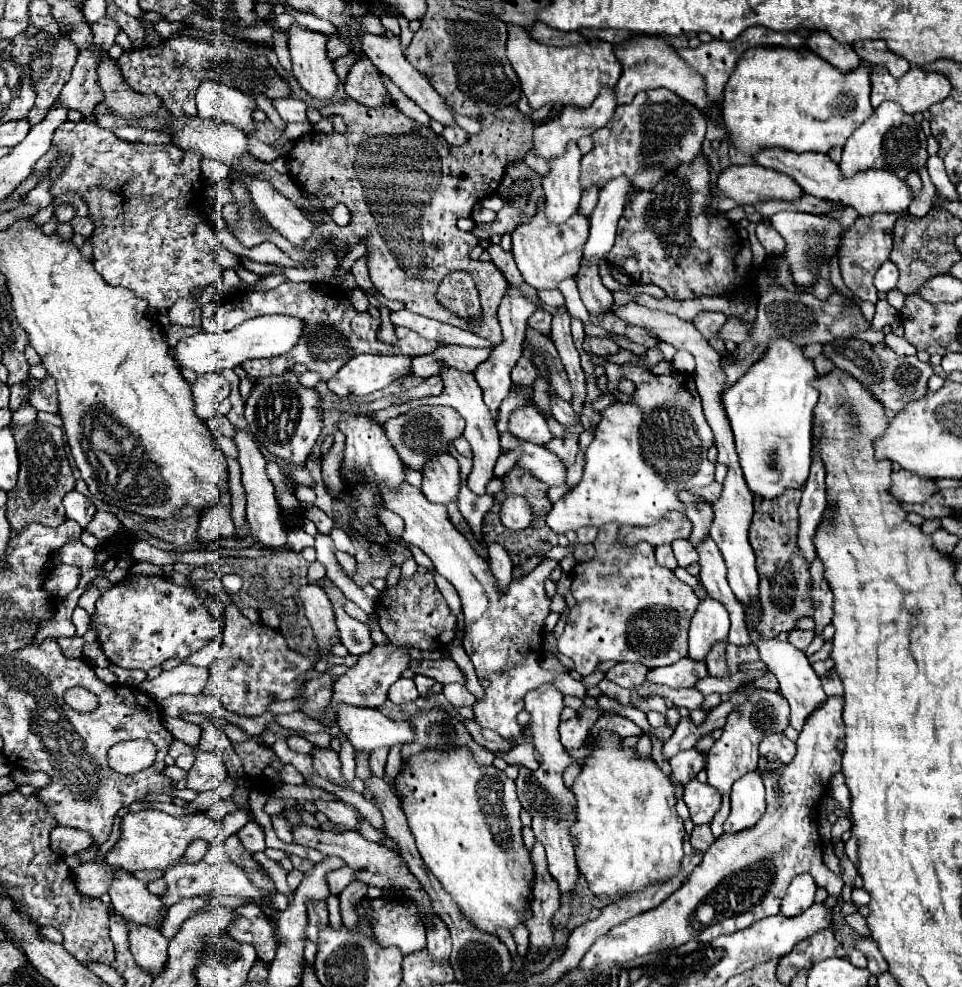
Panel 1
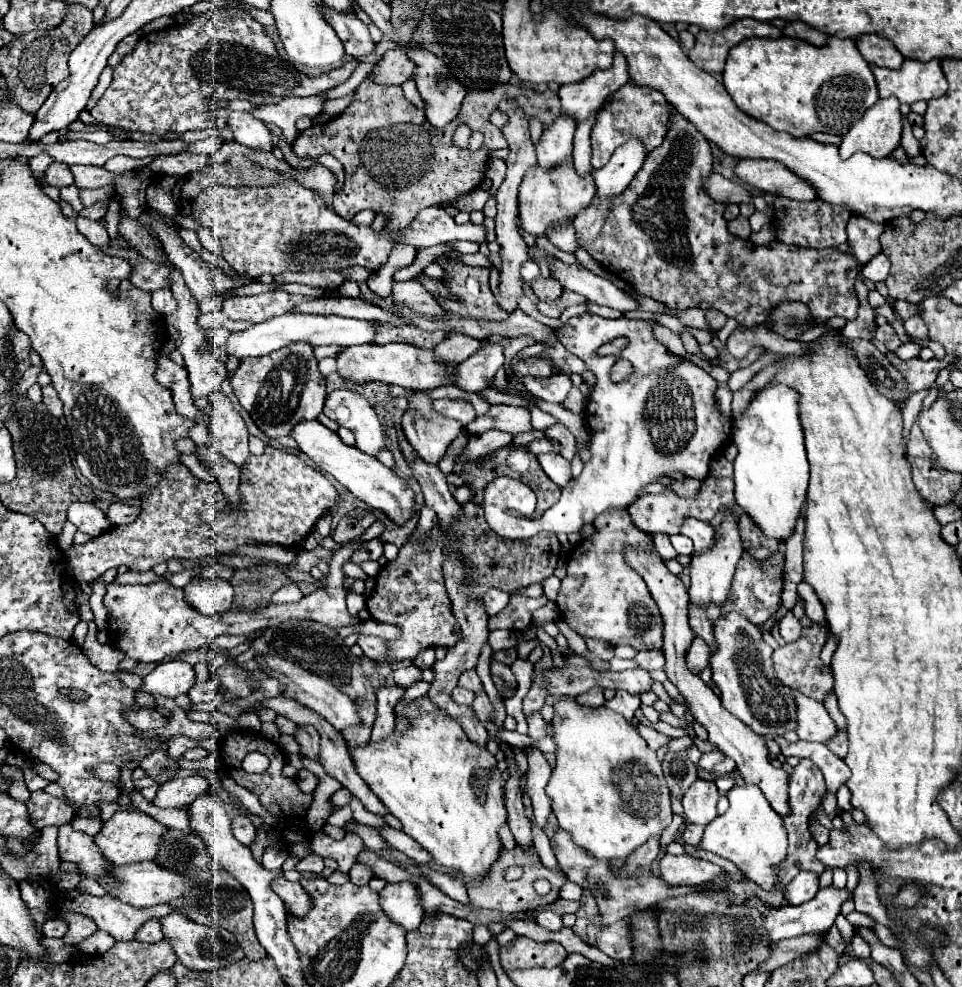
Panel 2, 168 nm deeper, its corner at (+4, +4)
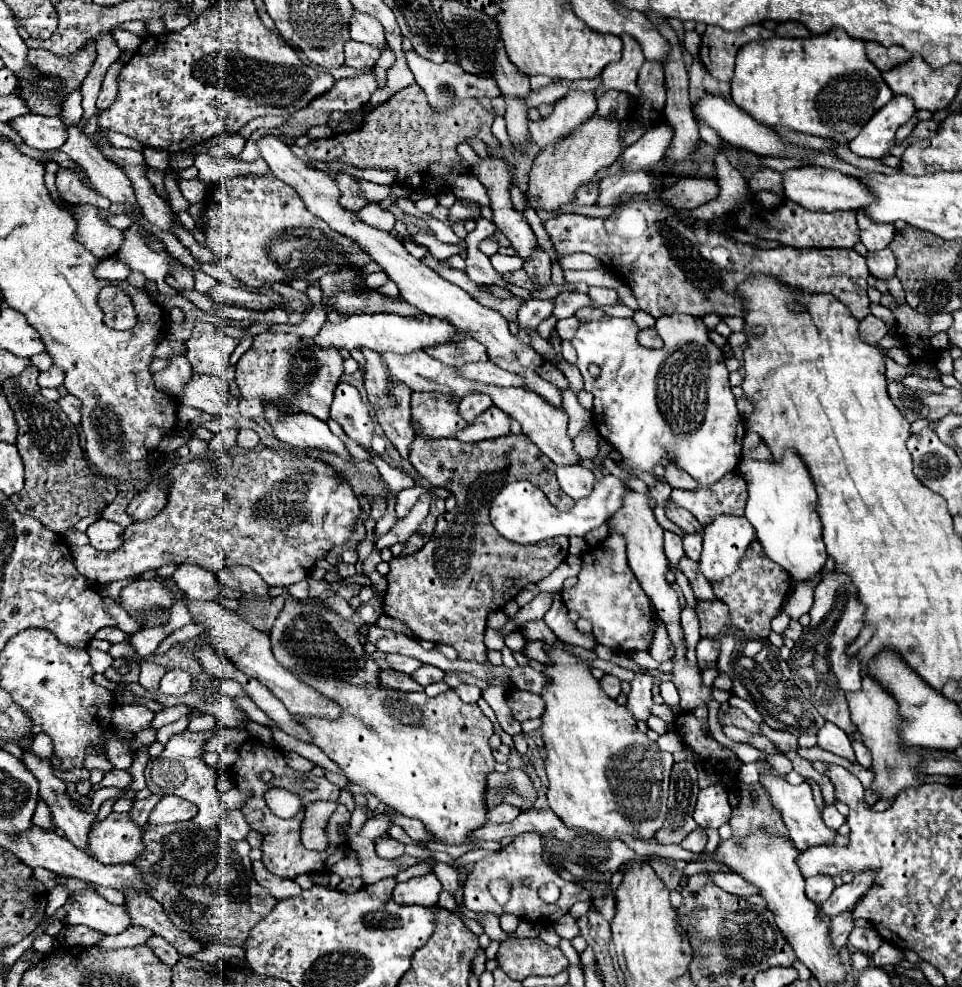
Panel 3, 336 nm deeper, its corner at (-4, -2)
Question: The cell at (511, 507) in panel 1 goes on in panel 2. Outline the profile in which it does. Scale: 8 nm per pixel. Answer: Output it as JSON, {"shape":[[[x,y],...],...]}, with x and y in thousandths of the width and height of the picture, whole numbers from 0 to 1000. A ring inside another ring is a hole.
{"shape":[[[605,317],[601,321],[595,321],[588,329],[578,333],[580,345],[597,360],[601,360],[607,370],[620,380],[620,390],[611,402],[611,410],[607,414],[607,425],[613,433],[613,459],[615,465],[607,469],[607,475],[603,483],[595,485],[586,495],[584,504],[578,512],[568,516],[563,522],[557,522],[557,503],[549,491],[530,485],[530,483],[518,483],[509,487],[503,495],[503,522],[505,530],[514,540],[518,540],[524,546],[549,546],[561,538],[572,540],[601,540],[605,532],[615,530],[620,522],[632,516],[651,516],[657,508],[661,508],[663,499],[674,491],[682,489],[682,483],[692,483],[694,479],[709,477],[711,481],[719,485],[732,485],[738,479],[738,467],[748,459],[753,451],[759,449],[761,441],[761,427],[757,427],[742,404],[742,396],[746,392],[744,384],[740,384],[730,372],[713,366],[705,366],[711,362],[699,360],[686,345],[682,345],[678,331],[684,325],[680,323],[628,323],[620,319]],[[640,341],[651,341],[653,352],[644,358],[647,364],[653,364],[659,372],[657,380],[647,388],[636,388],[632,378],[638,370],[638,360],[634,362],[620,362],[620,354],[628,348],[634,348]]]}

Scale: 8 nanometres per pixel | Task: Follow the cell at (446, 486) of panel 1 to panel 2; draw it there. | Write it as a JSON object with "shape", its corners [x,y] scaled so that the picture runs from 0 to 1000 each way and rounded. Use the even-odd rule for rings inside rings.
{"shape":[[[428,396],[426,410],[430,416],[418,420],[418,435],[435,461],[445,469],[455,471],[466,451],[482,437],[482,431],[451,418],[449,404],[441,400],[441,396]]]}

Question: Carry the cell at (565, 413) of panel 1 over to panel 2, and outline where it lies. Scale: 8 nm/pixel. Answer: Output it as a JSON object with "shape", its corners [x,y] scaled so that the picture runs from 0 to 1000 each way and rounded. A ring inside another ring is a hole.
{"shape":[[[532,378],[555,402],[572,406],[572,408],[584,408],[590,400],[590,394],[595,392],[595,386],[586,378],[576,378],[572,382],[553,382],[553,380],[538,380]]]}

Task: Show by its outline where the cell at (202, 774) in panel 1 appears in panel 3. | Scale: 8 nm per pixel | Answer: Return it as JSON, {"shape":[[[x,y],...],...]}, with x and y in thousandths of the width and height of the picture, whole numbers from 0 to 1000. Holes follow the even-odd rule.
{"shape":[[[173,805],[164,812],[160,822],[156,824],[154,834],[170,836],[170,834],[183,834],[183,832],[195,832],[202,826],[204,826],[204,818],[198,812],[187,810],[183,805]]]}

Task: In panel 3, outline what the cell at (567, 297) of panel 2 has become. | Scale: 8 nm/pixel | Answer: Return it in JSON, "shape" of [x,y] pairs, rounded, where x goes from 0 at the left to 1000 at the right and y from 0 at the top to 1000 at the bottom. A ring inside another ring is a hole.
{"shape":[[[617,291],[613,295],[613,301],[615,301],[615,305],[620,309],[638,309],[640,303],[642,303],[640,295],[636,295],[636,293],[624,293],[624,291]]]}

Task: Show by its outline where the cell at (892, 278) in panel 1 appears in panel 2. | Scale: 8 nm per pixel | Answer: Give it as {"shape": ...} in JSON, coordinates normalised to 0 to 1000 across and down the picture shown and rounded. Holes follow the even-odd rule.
{"shape":[[[913,256],[911,260],[906,260],[898,271],[896,271],[896,279],[900,283],[906,283],[909,287],[911,285],[921,285],[923,281],[923,275],[925,275],[925,264],[919,256]]]}

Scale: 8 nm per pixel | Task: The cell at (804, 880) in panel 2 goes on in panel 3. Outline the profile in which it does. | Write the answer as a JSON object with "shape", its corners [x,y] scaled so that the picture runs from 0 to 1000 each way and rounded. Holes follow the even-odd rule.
{"shape":[[[848,887],[838,891],[838,909],[846,915],[854,915],[857,911],[863,909],[865,903],[867,903],[867,895],[865,889],[861,887]]]}

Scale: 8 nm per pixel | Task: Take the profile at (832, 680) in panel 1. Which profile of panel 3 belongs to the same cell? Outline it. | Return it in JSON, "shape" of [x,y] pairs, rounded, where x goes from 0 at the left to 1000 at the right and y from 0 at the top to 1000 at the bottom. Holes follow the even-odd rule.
{"shape":[[[884,747],[884,751],[886,751],[886,759],[888,759],[888,763],[890,763],[890,771],[896,775],[896,777],[904,777],[904,771],[906,771],[906,765],[902,765],[902,761],[900,761],[900,757],[896,755],[896,753],[892,753],[888,747]]]}

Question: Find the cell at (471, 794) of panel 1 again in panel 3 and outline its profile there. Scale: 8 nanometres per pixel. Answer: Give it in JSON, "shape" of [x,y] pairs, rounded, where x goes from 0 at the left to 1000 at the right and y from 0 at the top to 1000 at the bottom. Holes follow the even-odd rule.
{"shape":[[[322,684],[312,686],[316,692],[324,694],[328,700],[347,708],[358,716],[351,730],[341,728],[320,728],[310,726],[312,733],[324,743],[326,753],[353,775],[364,793],[378,797],[383,803],[393,807],[405,820],[437,830],[455,854],[464,856],[493,856],[497,850],[491,848],[493,842],[507,834],[505,818],[505,787],[514,781],[514,767],[507,749],[514,739],[509,728],[493,712],[482,712],[472,698],[457,702],[455,706],[445,706],[439,702],[418,702],[399,696],[368,696],[349,688],[326,688]]]}

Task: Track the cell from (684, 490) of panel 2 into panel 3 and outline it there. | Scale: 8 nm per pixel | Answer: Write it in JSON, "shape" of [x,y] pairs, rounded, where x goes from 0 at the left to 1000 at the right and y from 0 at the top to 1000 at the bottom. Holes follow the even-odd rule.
{"shape":[[[694,471],[694,473],[692,473],[690,487],[692,487],[692,489],[696,489],[701,495],[715,495],[715,497],[719,497],[719,495],[723,495],[723,493],[726,493],[726,489],[723,489],[715,479],[711,479],[709,475],[699,473],[699,471]]]}

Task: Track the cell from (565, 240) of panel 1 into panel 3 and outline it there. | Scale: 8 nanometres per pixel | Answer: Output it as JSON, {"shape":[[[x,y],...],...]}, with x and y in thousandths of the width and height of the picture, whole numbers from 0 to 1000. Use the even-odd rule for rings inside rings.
{"shape":[[[617,117],[609,125],[605,125],[605,129],[595,133],[590,141],[584,141],[584,145],[578,145],[578,149],[570,147],[568,151],[563,151],[555,161],[555,167],[551,173],[551,185],[547,194],[549,206],[555,212],[557,210],[582,212],[584,208],[599,204],[599,194],[605,187],[609,187],[613,181],[617,181],[617,177],[626,169],[632,169],[642,161],[647,153],[642,143],[642,133],[644,133],[642,129],[644,129],[642,123],[638,123],[636,119],[626,121]]]}

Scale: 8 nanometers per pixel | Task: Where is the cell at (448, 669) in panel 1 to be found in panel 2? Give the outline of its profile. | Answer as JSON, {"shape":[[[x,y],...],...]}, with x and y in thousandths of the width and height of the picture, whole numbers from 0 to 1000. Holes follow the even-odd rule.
{"shape":[[[489,678],[489,680],[480,682],[476,692],[478,692],[480,696],[484,696],[484,698],[493,700],[493,702],[497,702],[497,700],[501,700],[501,698],[503,698],[503,696],[501,696],[501,690],[499,690],[499,686],[497,686],[497,682],[495,682],[493,678]]]}

